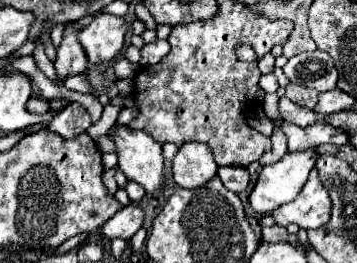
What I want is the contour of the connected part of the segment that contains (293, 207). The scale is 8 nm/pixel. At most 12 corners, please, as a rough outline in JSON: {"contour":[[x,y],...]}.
{"contour":[[315,169],[295,201],[277,207],[283,227],[317,229],[331,219],[331,199]]}

